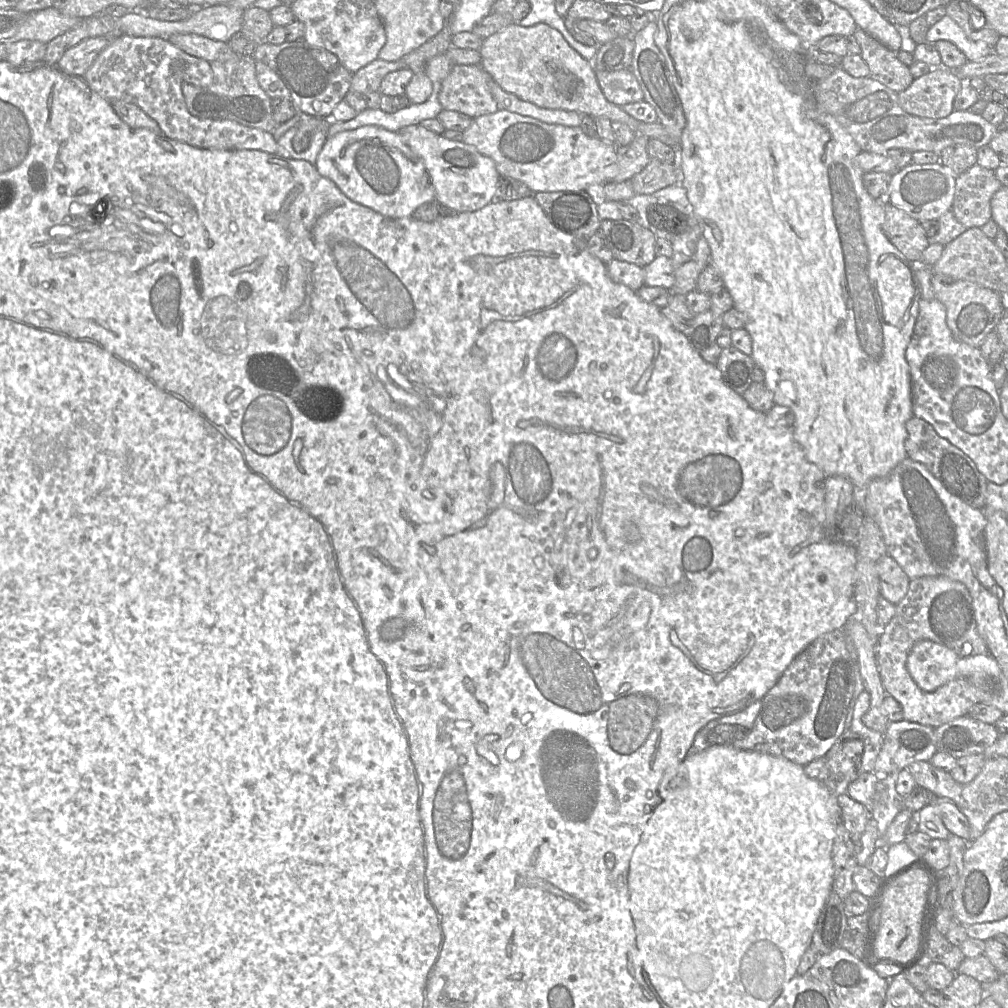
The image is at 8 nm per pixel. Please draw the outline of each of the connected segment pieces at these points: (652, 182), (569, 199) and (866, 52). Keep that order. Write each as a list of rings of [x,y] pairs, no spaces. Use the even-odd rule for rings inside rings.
[[[651,159],[649,163],[631,179],[635,195],[653,194],[654,192],[676,185],[679,166]]]
[[[588,188],[588,189],[585,189],[585,190],[563,190],[563,191],[551,191],[551,192],[537,192],[537,193],[532,193],[532,195],[534,196],[534,198],[538,202],[538,204],[542,207],[543,211],[545,212],[547,217],[550,219],[550,221],[558,229],[560,229],[561,231],[566,232],[568,234],[574,235],[574,236],[576,236],[578,238],[590,238],[600,228],[600,218],[599,218],[599,215],[598,215],[597,205],[599,205],[603,201],[610,201],[610,200],[604,200],[604,199],[600,198],[599,195],[597,195],[595,193],[595,191],[597,189],[598,188]]]
[[[861,28],[853,34],[861,47],[861,56],[869,67],[870,77],[889,89],[900,93],[914,81],[909,67],[888,49]]]

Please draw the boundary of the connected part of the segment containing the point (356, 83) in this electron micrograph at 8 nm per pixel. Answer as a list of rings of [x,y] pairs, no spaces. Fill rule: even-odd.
[[[379,58],[353,73],[350,90],[365,94],[379,91],[382,79],[390,72],[407,68],[402,59],[385,61]]]

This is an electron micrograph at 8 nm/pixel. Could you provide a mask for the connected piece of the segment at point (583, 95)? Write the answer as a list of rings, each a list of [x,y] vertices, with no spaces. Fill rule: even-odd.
[[[512,23],[484,39],[479,52],[482,57],[480,66],[490,74],[503,90],[513,93],[524,101],[547,109],[577,111],[592,117],[607,117],[611,122],[617,121],[626,124],[635,134],[643,134],[649,138],[658,139],[669,146],[678,146],[679,149],[679,144],[672,139],[661,123],[658,121],[655,123],[639,121],[626,113],[620,106],[608,101],[599,87],[591,62],[576,52],[558,30],[547,24],[538,23],[523,27],[518,23]]]

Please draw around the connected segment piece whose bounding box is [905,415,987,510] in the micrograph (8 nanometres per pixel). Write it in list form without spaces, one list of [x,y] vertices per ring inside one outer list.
[[[913,415],[905,426],[907,457],[923,464],[951,494],[971,507],[982,510],[986,506],[987,480],[978,471],[975,463],[947,439],[940,437],[933,426],[924,419]]]

